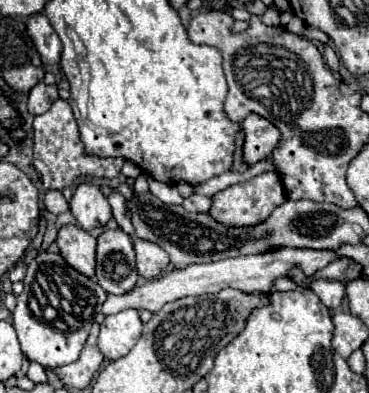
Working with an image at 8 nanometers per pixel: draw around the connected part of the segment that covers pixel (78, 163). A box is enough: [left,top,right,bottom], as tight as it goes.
[34,99,124,191]

